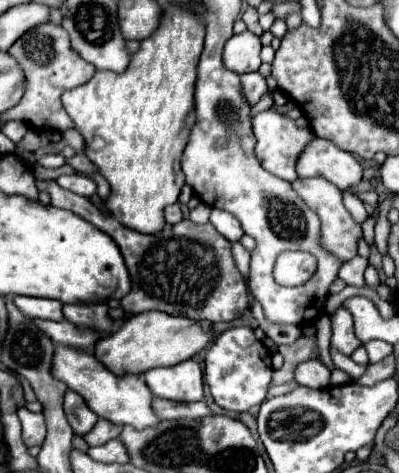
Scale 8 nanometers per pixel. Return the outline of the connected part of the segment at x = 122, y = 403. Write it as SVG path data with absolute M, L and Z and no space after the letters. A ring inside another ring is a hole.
M56 345L54 361L52 361L52 375L68 385L68 389L74 389L80 393L86 401L86 405L102 419L108 419L114 425L130 425L134 429L148 429L158 425L160 417L154 413L152 399L154 395L150 393L150 387L146 381L142 381L140 375L124 375L116 377L110 373L106 367L102 367L94 355L72 349L72 347L60 347Z

